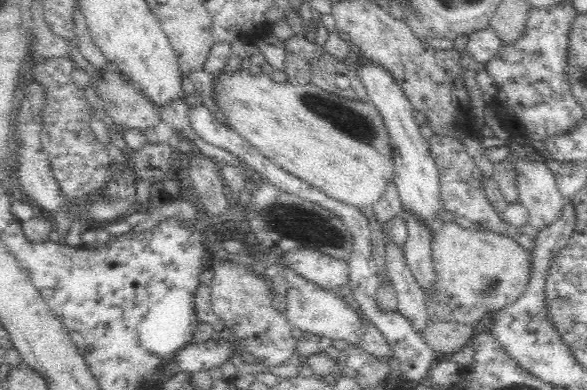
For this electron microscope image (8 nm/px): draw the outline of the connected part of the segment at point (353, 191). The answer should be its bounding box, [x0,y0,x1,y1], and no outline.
[213,73,393,211]

